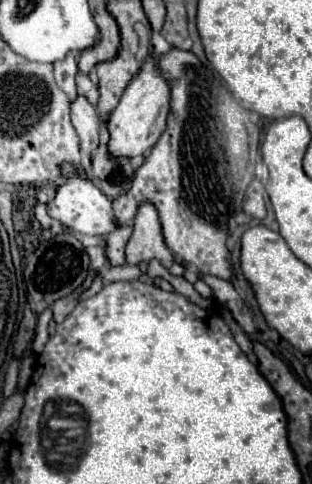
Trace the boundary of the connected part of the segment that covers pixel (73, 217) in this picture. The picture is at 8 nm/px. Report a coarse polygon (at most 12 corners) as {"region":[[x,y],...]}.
{"region":[[64,165],[48,215],[102,237],[118,227],[110,199]]}

